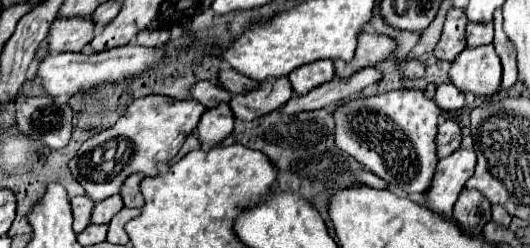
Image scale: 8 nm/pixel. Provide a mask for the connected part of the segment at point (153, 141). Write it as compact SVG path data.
M148 95L148 97L136 99L136 101L132 101L132 103L128 105L128 109L126 109L126 113L120 117L120 121L116 121L110 129L106 129L90 137L82 144L82 149L80 149L80 155L82 155L82 153L86 153L88 149L95 149L111 139L119 137L128 139L128 141L134 145L134 153L132 153L132 157L128 159L128 163L126 163L120 174L111 181L106 181L106 183L92 183L92 181L88 181L88 179L80 173L80 169L78 169L78 165L76 165L76 159L72 159L72 161L68 163L70 173L74 175L74 179L80 179L78 183L86 189L86 195L88 195L92 201L102 201L102 199L106 199L106 197L118 193L122 183L124 183L128 175L132 175L134 171L140 171L140 173L144 173L144 175L156 175L156 163L152 163L154 157L156 157L160 151L168 151L168 159L172 159L172 157L180 151L180 147L182 147L184 139L190 135L190 131L198 125L200 115L202 115L204 111L206 111L206 107L204 107L202 103L196 103L196 101L174 101L174 99L164 97L164 95Z

